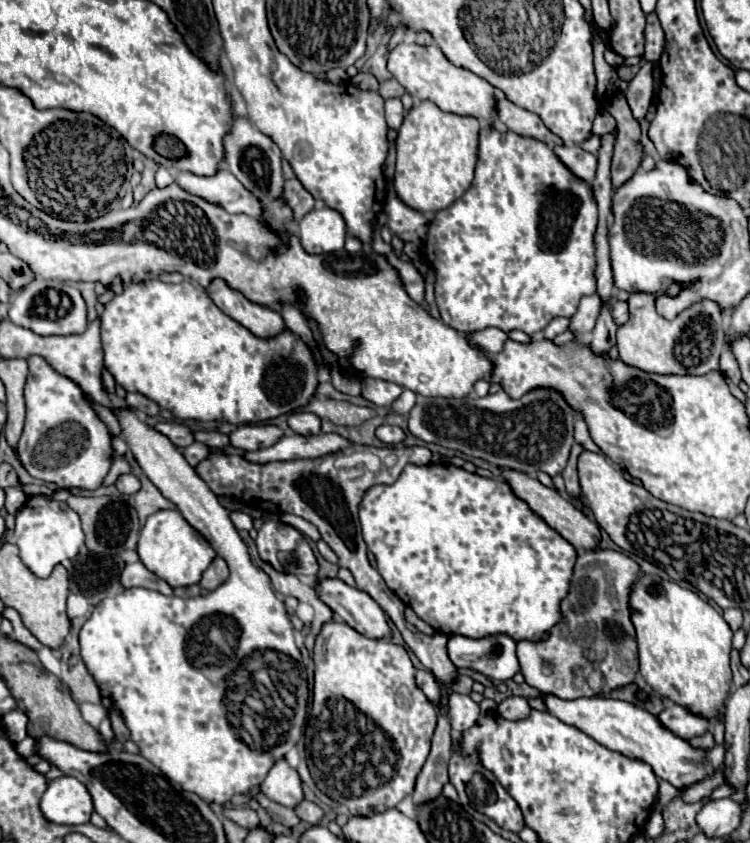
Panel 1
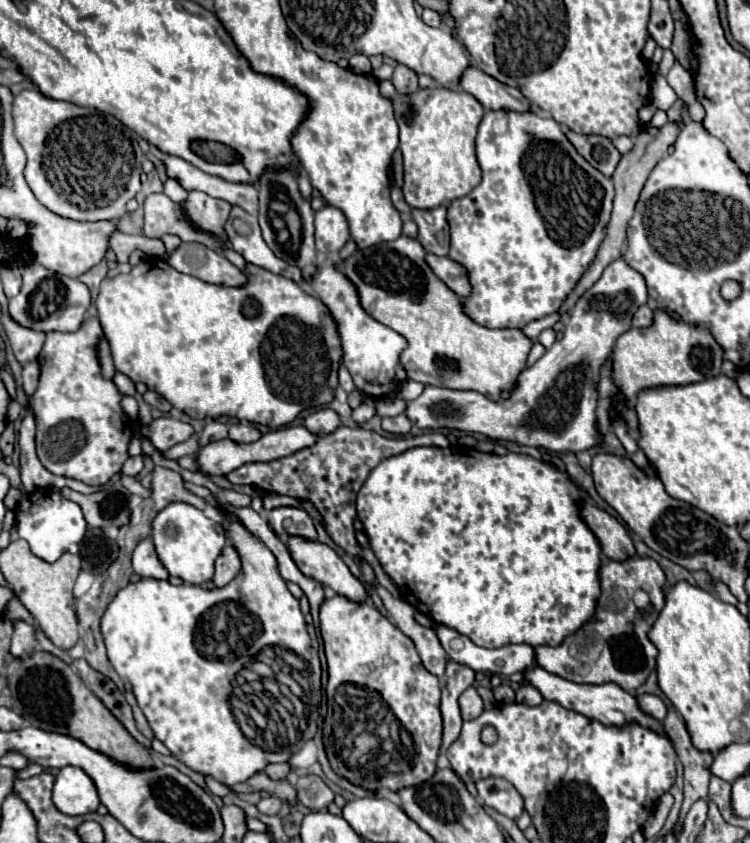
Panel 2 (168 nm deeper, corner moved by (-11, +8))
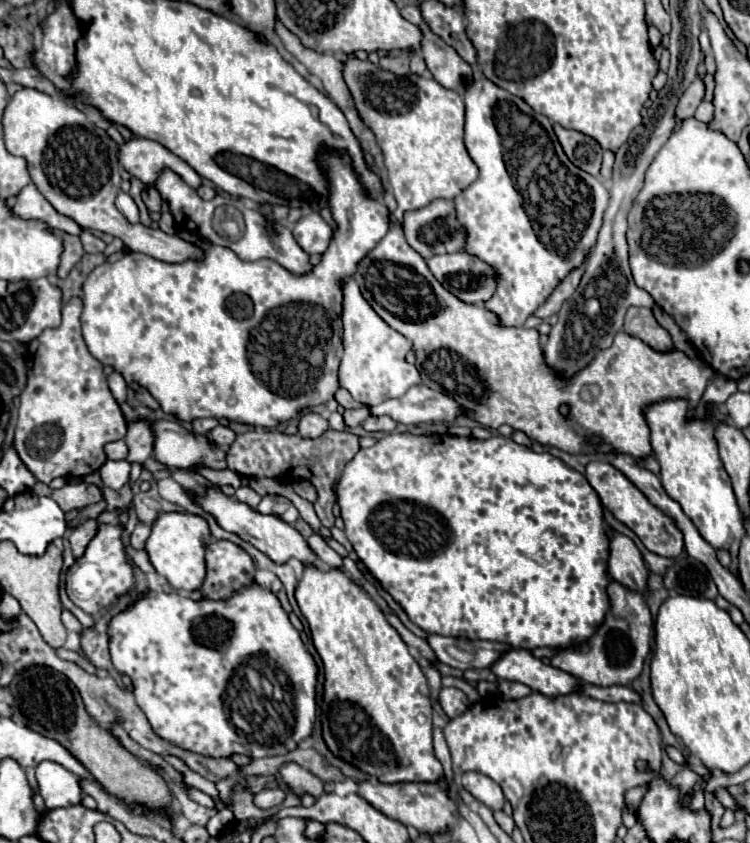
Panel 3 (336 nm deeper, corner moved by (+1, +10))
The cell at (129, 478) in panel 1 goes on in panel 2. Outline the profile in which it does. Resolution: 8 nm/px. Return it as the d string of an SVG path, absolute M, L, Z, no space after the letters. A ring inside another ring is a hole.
M135 456L135 458L127 458L127 462L123 464L121 472L125 476L137 476L143 470L143 456Z

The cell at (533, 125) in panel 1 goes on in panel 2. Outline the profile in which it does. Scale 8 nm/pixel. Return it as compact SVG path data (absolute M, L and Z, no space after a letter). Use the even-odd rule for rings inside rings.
M471 66L461 76L461 88L475 96L485 110L499 110L511 108L513 112L531 112L529 100L517 90L507 84L501 84L493 76L483 74L479 68Z

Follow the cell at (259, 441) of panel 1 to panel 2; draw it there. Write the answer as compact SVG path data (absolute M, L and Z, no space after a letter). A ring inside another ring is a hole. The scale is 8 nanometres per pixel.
M233 422L229 426L229 438L235 440L235 442L243 442L243 444L249 444L249 442L255 442L259 440L261 432L245 422Z

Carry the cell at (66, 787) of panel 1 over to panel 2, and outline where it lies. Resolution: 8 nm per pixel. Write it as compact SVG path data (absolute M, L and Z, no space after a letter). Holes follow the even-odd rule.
M65 766L55 776L53 786L53 804L69 816L81 816L87 812L95 812L101 804L97 788L93 780L75 766Z

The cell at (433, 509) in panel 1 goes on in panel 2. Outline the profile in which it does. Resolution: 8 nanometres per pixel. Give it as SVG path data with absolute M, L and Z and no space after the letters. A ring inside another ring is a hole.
M411 448L399 456L383 460L377 468L371 470L367 482L361 486L357 494L357 516L365 526L365 534L371 542L371 548L381 564L381 568L389 574L389 578L397 584L401 598L413 604L419 612L429 616L431 620L449 626L465 636L469 636L475 644L483 648L499 648L505 644L531 644L531 646L559 646L565 636L573 634L581 628L595 610L595 602L599 598L599 578L597 570L601 566L601 546L593 532L585 526L579 516L579 502L583 500L583 492L577 490L569 476L557 470L551 464L539 462L535 458L523 454L483 454L473 448Z

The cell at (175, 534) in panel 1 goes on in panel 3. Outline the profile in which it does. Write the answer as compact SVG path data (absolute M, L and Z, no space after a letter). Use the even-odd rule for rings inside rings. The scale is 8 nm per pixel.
M171 512L161 514L153 522L151 536L147 538L145 550L149 554L149 560L153 568L169 580L169 584L175 590L199 590L205 580L205 548L211 542L211 532L207 522L201 516L183 514L183 512Z

